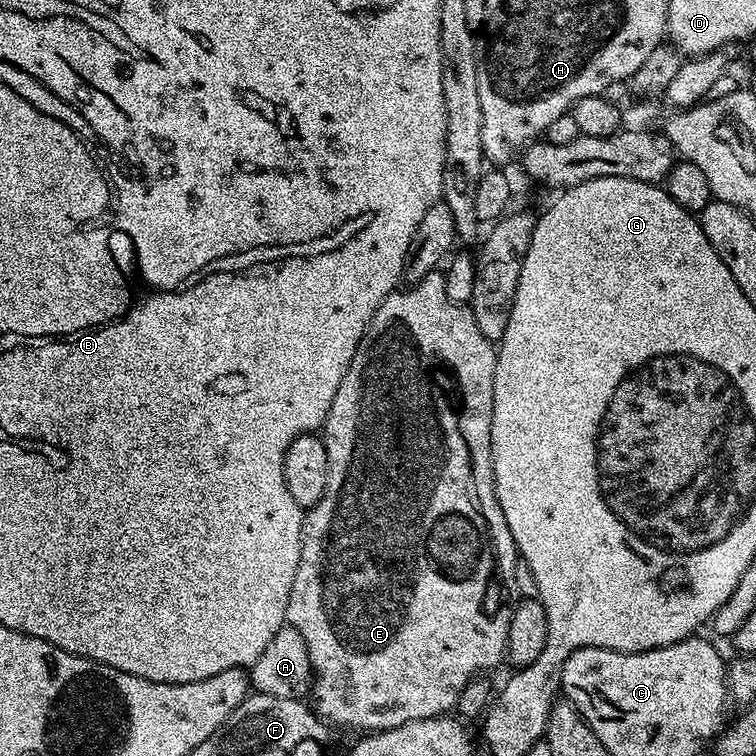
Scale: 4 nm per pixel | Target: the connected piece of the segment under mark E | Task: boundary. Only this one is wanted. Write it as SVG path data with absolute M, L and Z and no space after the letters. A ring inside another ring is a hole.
M437 270L426 274L416 284L410 284L401 287L399 290L390 293L378 306L342 382L338 386L338 394L334 394L334 402L330 402L328 416L324 419L322 429L322 439L326 446L326 458L328 459L328 485L326 494L312 508L307 509L304 514L304 525L302 526L302 542L300 543L300 561L298 570L294 574L294 586L290 586L290 598L286 606L284 619L287 627L298 630L302 634L302 642L306 642L306 650L310 654L310 666L312 667L312 687L310 689L310 704L317 716L331 725L341 724L344 728L361 728L359 731L364 734L374 732L385 732L391 728L402 726L406 722L414 722L422 718L434 718L451 713L458 702L458 694L471 680L477 679L481 674L488 674L491 668L496 668L506 660L508 651L508 635L510 634L510 618L514 618L514 610L518 603L518 593L516 591L516 579L514 578L514 566L518 559L516 543L510 534L510 530L501 523L502 517L497 511L495 502L496 489L492 483L491 475L484 474L479 480L472 472L485 471L485 461L489 459L492 451L492 411L494 410L494 374L496 373L497 349L493 341L487 340L478 330L478 322L474 322L474 314L471 307L455 304L446 294L446 282L444 281L444 272Z

